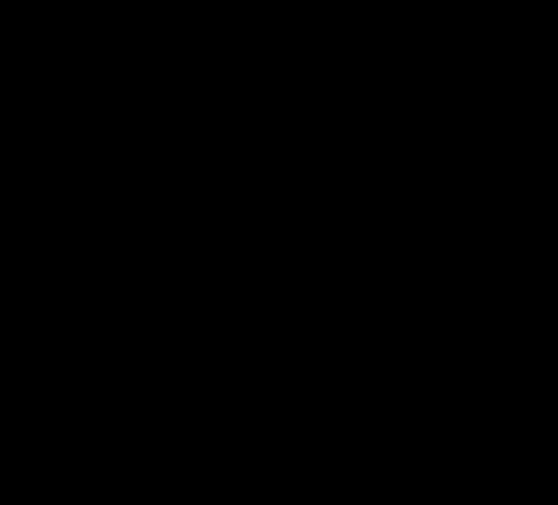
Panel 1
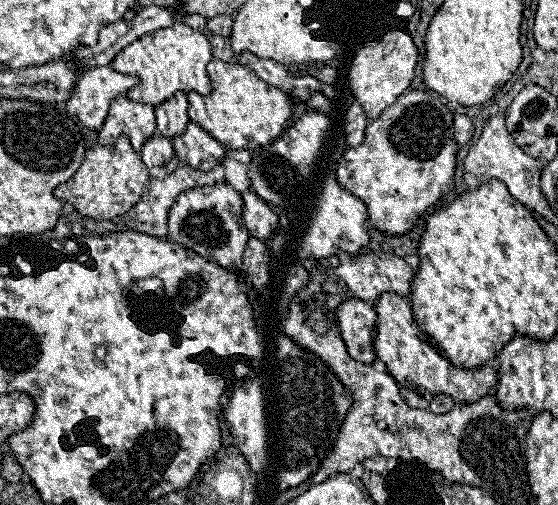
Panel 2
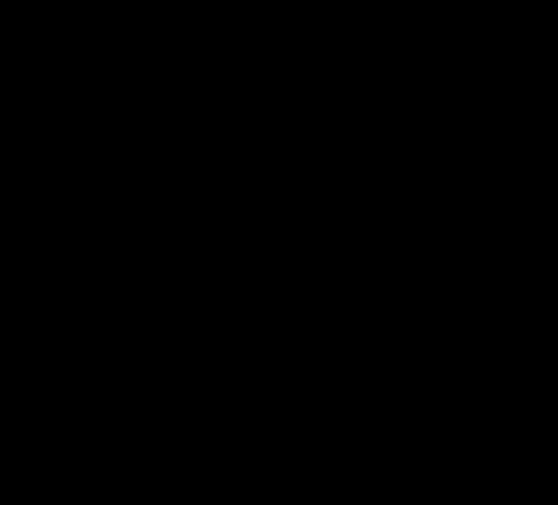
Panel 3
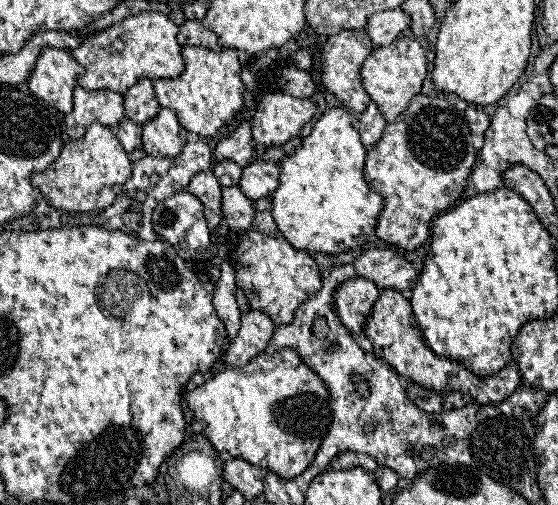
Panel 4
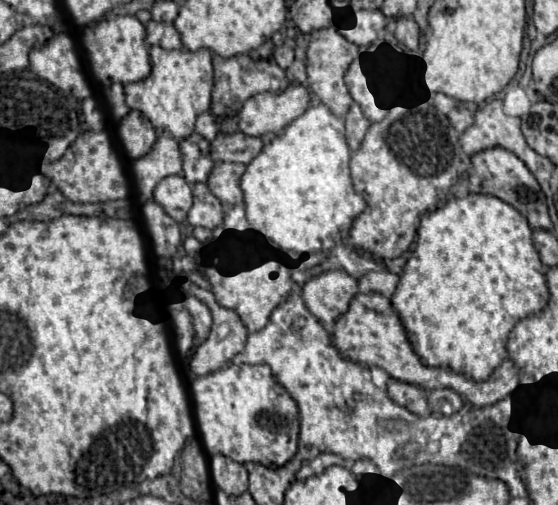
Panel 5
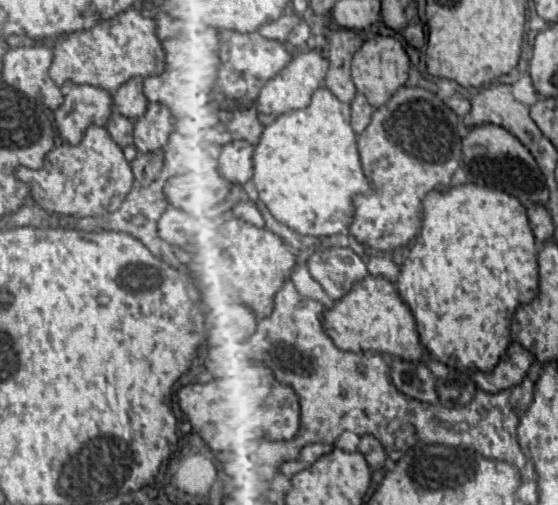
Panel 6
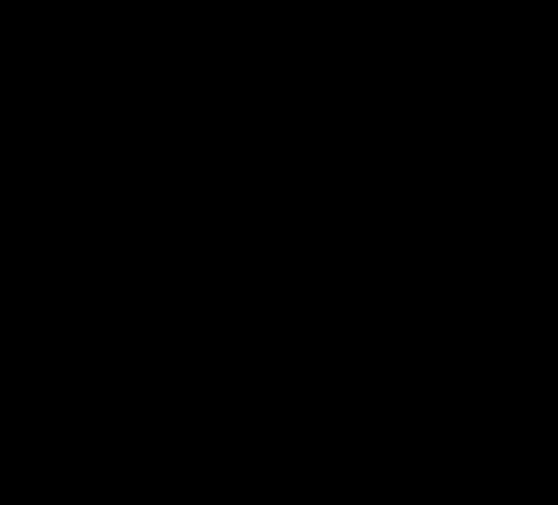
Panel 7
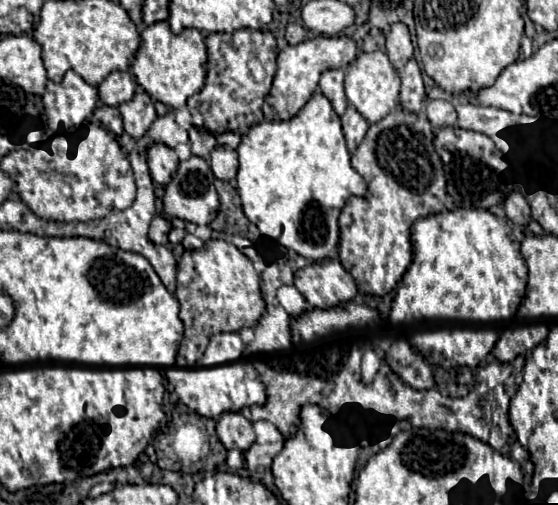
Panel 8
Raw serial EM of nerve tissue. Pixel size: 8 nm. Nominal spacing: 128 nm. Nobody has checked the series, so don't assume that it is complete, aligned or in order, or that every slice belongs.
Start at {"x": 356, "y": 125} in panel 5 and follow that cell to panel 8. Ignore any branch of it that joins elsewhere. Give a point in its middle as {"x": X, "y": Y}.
{"x": 355, "y": 127}

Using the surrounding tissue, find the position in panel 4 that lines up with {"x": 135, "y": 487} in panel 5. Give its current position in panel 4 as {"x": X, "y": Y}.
{"x": 118, "y": 493}

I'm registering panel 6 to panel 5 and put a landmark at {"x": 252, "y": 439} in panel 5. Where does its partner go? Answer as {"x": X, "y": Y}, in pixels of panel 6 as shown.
{"x": 262, "y": 426}

